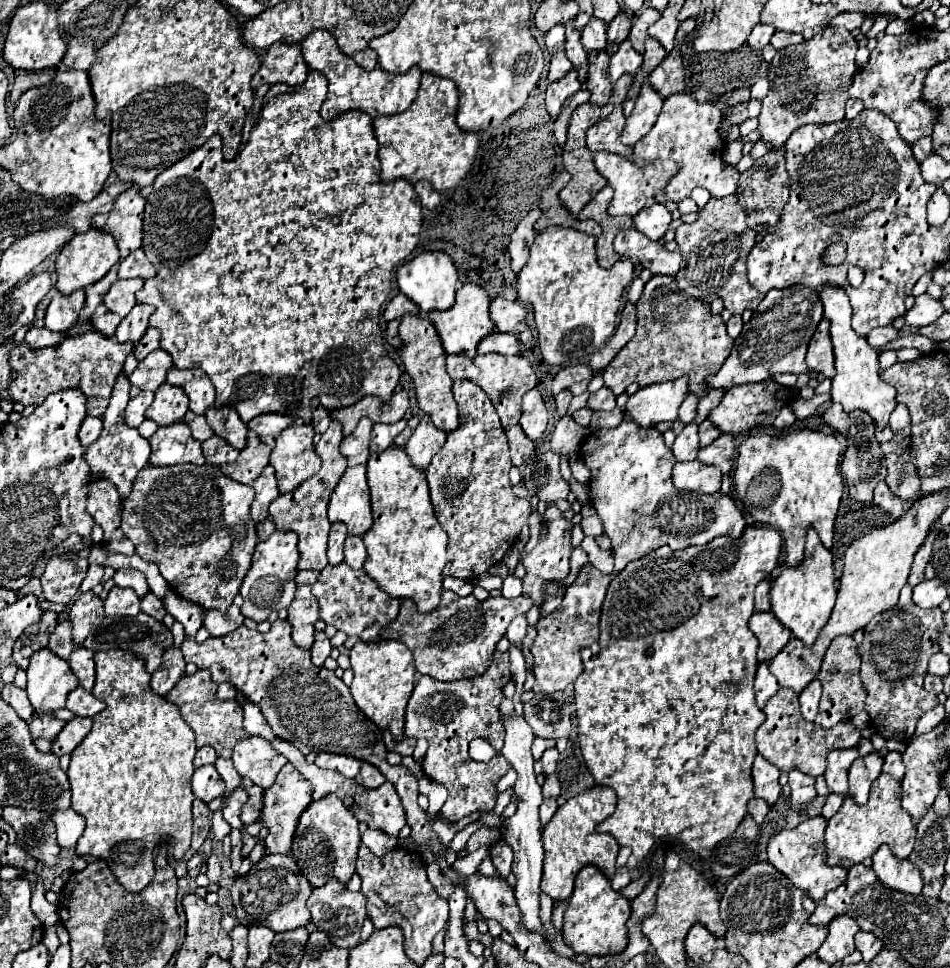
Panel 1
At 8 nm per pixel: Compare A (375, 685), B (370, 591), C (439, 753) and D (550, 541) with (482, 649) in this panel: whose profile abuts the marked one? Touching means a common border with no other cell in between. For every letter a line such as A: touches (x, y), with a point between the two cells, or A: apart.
A: touches (407, 648)
B: touches (391, 621)
C: touches (459, 679)
D: touches (528, 598)

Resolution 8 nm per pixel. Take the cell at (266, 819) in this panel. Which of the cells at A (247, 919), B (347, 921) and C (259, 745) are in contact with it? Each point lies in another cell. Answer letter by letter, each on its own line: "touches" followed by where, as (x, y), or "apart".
A: touches (277, 854)
B: apart
C: touches (276, 776)

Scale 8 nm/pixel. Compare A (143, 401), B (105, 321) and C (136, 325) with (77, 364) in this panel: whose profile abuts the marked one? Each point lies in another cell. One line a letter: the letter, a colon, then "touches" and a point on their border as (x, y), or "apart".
A: apart
B: touches (104, 334)
C: touches (123, 341)

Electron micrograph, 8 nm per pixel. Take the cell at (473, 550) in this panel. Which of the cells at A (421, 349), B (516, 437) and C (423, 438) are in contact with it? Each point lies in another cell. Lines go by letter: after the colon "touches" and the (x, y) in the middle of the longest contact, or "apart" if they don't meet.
A: touches (457, 408)
B: touches (508, 447)
C: touches (438, 452)

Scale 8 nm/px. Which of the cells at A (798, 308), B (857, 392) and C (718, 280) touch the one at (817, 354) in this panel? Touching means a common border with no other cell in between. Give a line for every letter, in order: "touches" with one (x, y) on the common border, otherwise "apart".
A: touches (813, 333)
B: touches (832, 345)
C: apart

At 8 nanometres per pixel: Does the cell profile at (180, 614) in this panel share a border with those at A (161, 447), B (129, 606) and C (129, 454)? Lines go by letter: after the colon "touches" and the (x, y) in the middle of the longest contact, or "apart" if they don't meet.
A: apart
B: apart
C: apart

